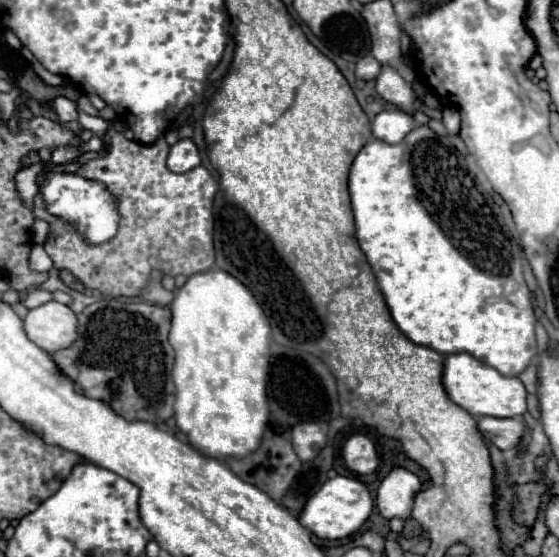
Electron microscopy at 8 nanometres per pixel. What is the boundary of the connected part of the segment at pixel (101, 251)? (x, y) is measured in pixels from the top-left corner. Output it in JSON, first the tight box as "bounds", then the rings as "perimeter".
{"bounds":[44,128,218,296],"perimeter":[[[114,128],[108,130],[108,136],[110,136],[108,154],[104,158],[94,158],[86,162],[82,168],[76,170],[76,174],[86,180],[96,180],[104,184],[108,192],[114,192],[118,200],[118,214],[120,214],[118,232],[110,242],[92,246],[76,232],[74,224],[56,216],[54,220],[50,220],[52,234],[44,244],[46,252],[54,260],[54,268],[70,270],[88,290],[96,288],[104,296],[138,296],[140,290],[146,286],[152,270],[160,270],[162,274],[170,274],[170,276],[178,276],[178,274],[194,276],[198,272],[206,272],[214,268],[212,204],[218,192],[218,182],[212,178],[212,174],[204,166],[196,166],[184,174],[174,174],[172,170],[168,170],[166,156],[170,146],[166,144],[164,136],[148,146],[134,140],[126,140]]]}

